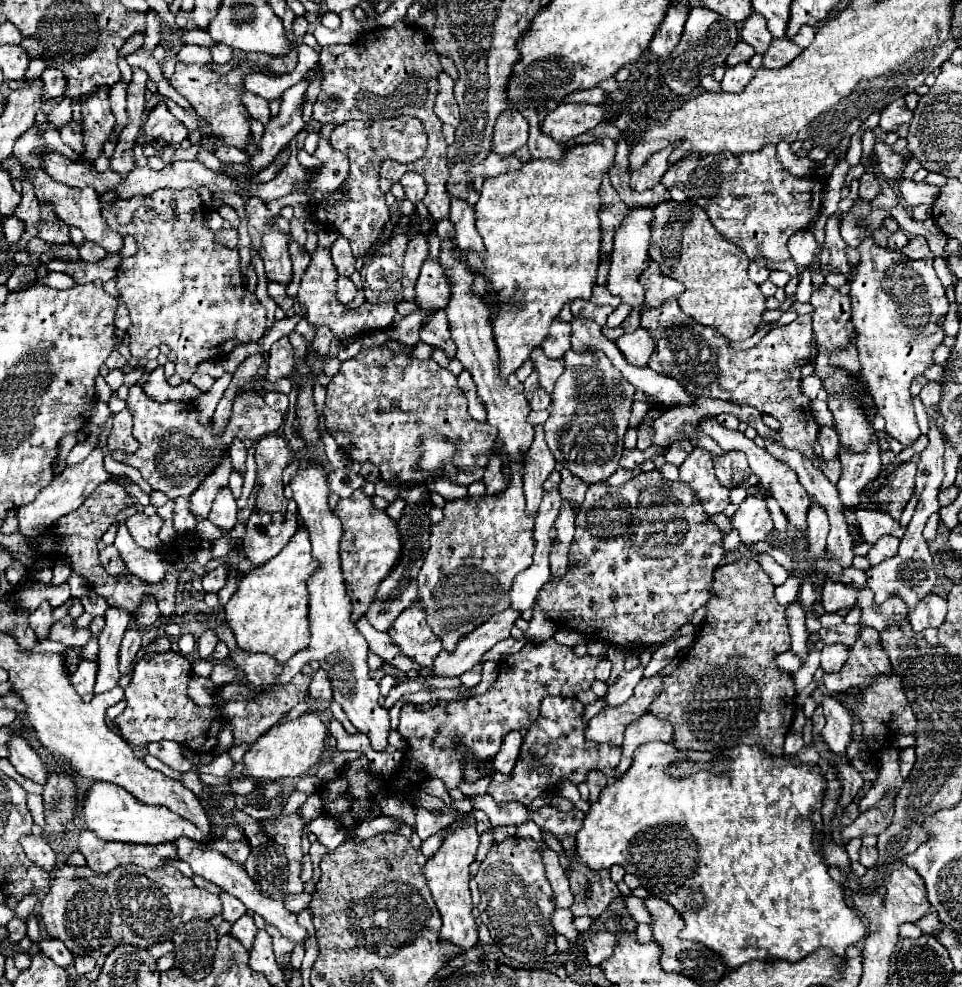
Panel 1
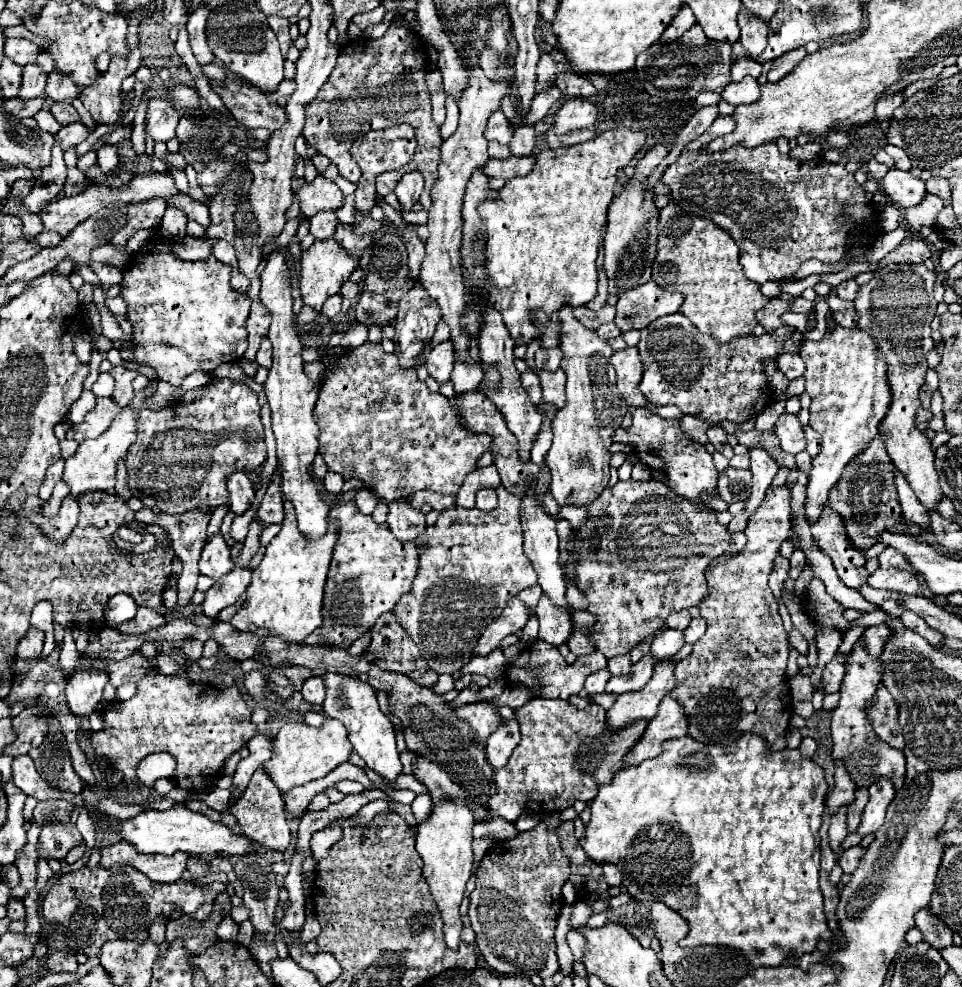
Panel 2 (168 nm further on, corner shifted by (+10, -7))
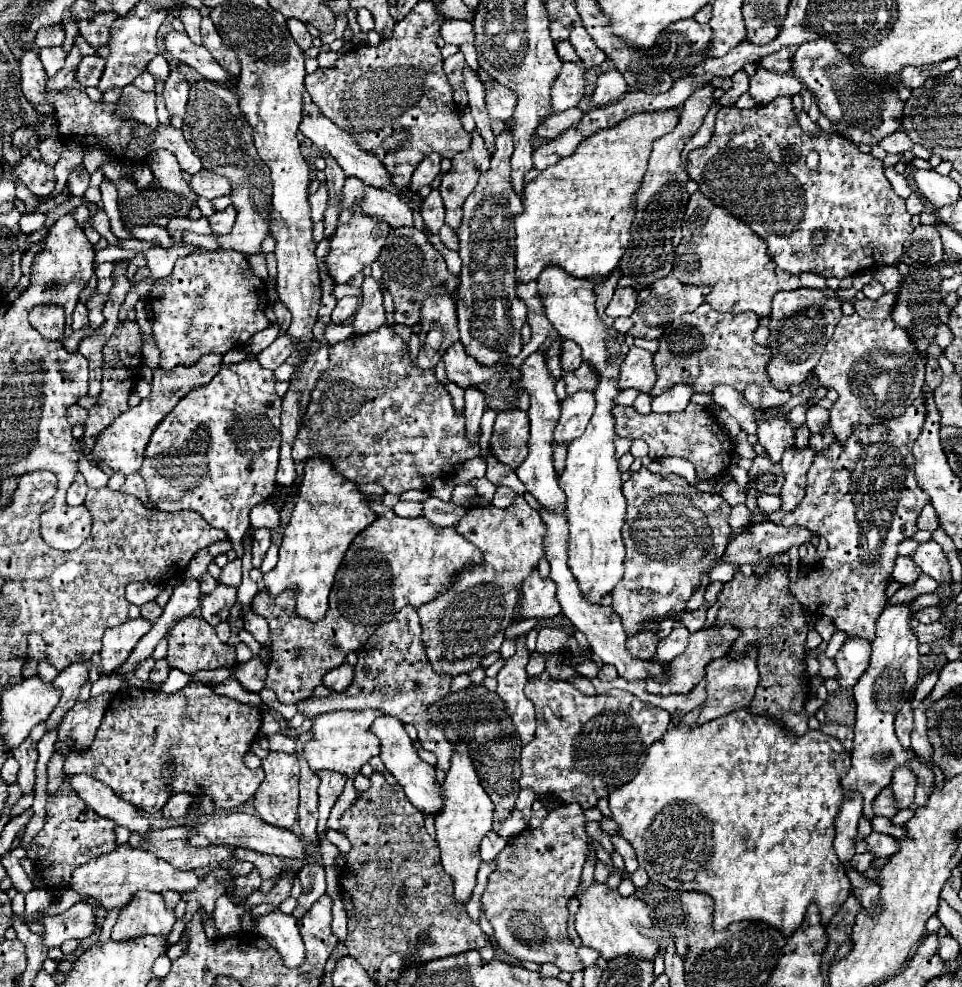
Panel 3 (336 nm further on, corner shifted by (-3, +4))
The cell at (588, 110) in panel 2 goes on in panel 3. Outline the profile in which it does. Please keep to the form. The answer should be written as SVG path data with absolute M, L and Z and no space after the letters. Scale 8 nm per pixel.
M613 67L613 69L609 69L609 71L605 71L605 73L599 75L591 101L597 107L599 105L607 105L607 103L617 101L625 91L627 91L627 83L625 83L623 75Z

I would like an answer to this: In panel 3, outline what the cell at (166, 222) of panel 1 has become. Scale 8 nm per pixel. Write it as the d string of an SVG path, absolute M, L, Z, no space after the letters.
M203 249L201 253L177 259L173 273L153 283L149 303L155 315L153 337L161 351L161 369L173 369L177 365L195 365L207 353L227 353L231 349L243 349L247 347L249 337L271 325L265 317L265 283L251 271L247 255L237 251Z

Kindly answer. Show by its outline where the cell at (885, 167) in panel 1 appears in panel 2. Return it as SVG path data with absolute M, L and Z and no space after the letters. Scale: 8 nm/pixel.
M890 168L880 182L880 188L884 190L886 196L890 196L890 200L894 204L898 204L902 208L916 206L926 194L924 182L920 178L910 176L908 172L904 172L900 168Z

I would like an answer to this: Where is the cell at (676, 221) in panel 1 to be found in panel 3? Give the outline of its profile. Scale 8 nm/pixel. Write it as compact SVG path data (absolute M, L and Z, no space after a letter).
M693 193L687 203L683 237L677 247L677 257L671 273L681 283L713 285L713 291L705 297L705 301L715 311L753 311L759 317L769 315L769 305L777 291L801 287L797 275L789 275L773 265L773 259L767 253L767 245L749 229L749 225L735 219L729 211L717 207L703 193Z

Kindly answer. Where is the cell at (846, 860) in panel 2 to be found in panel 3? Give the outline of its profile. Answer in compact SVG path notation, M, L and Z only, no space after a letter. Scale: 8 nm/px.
M875 831L867 837L867 843L869 843L871 851L873 851L875 855L879 855L879 857L891 857L891 855L895 855L897 849L899 849L897 841L895 841L891 835L875 833Z

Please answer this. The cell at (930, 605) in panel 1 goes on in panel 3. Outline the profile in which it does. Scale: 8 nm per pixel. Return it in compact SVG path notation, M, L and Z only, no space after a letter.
M927 607L915 613L915 619L921 623L933 623L933 621L941 621L943 619L943 609L941 607Z

